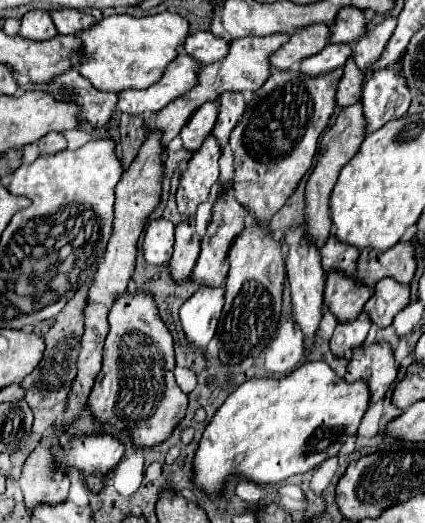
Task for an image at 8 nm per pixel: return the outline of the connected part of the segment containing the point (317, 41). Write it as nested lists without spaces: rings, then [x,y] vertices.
[[[312,25],[306,27],[290,37],[286,45],[282,45],[276,53],[272,53],[270,63],[278,69],[290,69],[292,65],[300,63],[304,57],[310,57],[322,51],[328,45],[330,27],[326,25]]]

